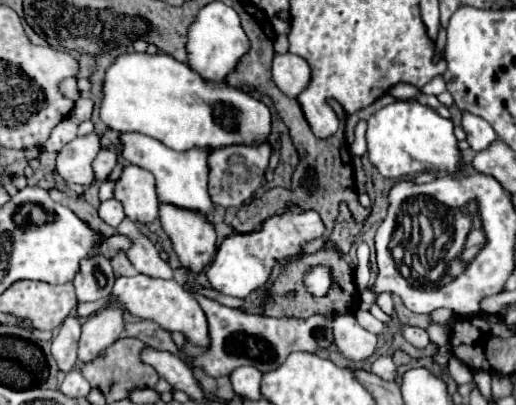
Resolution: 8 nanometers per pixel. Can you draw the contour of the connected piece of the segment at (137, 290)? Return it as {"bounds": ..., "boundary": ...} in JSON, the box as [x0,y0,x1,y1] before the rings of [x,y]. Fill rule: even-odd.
{"bounds":[77,275,209,349],"boundary":[[[135,275],[135,277],[119,277],[115,281],[115,287],[111,291],[109,297],[105,297],[103,301],[95,301],[95,303],[79,303],[77,305],[77,317],[91,317],[95,315],[99,309],[103,309],[103,305],[119,305],[123,309],[127,309],[131,315],[139,317],[139,319],[147,319],[157,323],[161,329],[169,331],[169,333],[183,333],[185,339],[193,345],[199,345],[203,349],[209,349],[209,329],[207,329],[207,317],[203,313],[203,309],[199,307],[199,303],[175,281],[175,279],[153,279],[147,275]]]}

